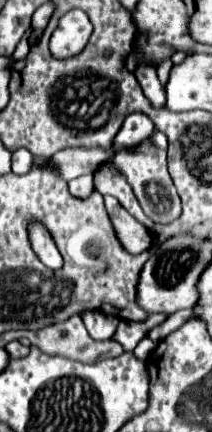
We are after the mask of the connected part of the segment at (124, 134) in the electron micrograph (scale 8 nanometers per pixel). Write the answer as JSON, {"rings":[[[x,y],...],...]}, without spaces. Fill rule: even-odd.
{"rings":[[[143,112],[129,114],[125,118],[119,134],[115,136],[115,146],[137,146],[143,140],[147,140],[153,130],[155,130],[155,126],[147,114],[143,114]]]}

